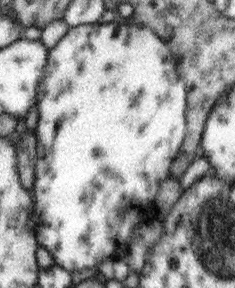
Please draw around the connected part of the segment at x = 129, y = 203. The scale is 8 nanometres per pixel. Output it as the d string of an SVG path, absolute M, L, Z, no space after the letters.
M113 21L106 24L77 25L69 28L65 35L53 47L53 57L49 57L49 65L45 65L45 77L41 76L41 93L37 93L35 105L38 111L37 126L35 126L35 171L33 174L32 213L37 217L39 228L37 243L49 251L54 265L65 271L83 271L95 269L104 259L109 257L124 258L133 235L133 229L145 223L149 217L155 217L153 199L159 191L159 181L169 177L169 165L177 155L177 149L185 137L185 83L179 79L179 67L169 53L169 47L149 29L140 24L125 25Z

